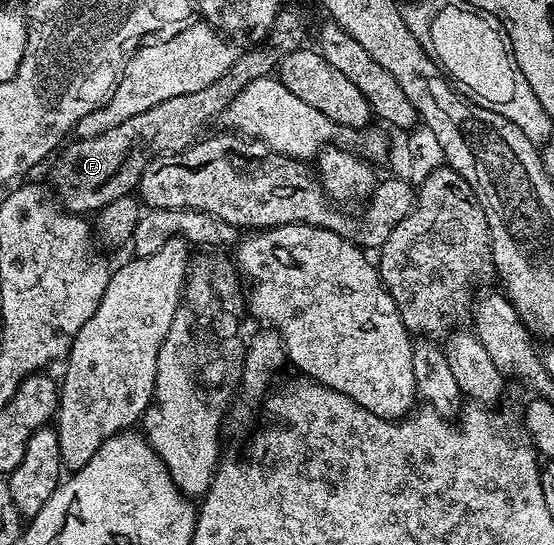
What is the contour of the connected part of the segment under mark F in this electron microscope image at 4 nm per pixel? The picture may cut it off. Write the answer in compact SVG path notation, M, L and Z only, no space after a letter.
M265 42L262 47L241 52L231 65L231 71L201 91L163 100L100 136L77 138L74 143L65 144L52 167L52 179L58 185L56 193L64 208L86 215L106 207L114 199L129 196L139 186L141 173L153 157L180 152L195 144L205 125L223 114L242 87L277 70L282 56L279 46Z

